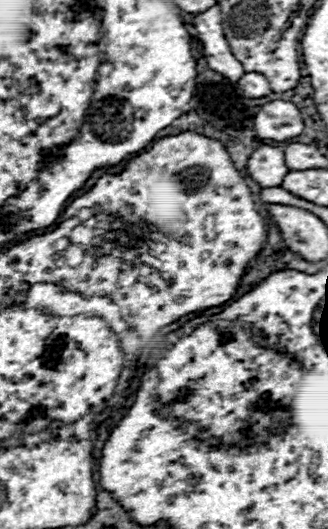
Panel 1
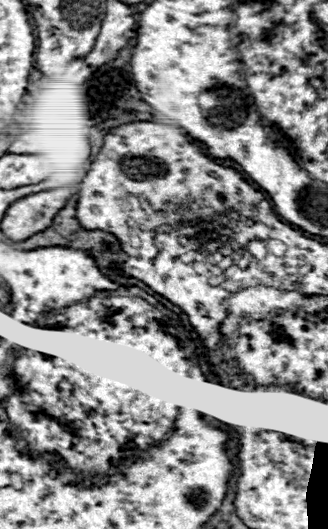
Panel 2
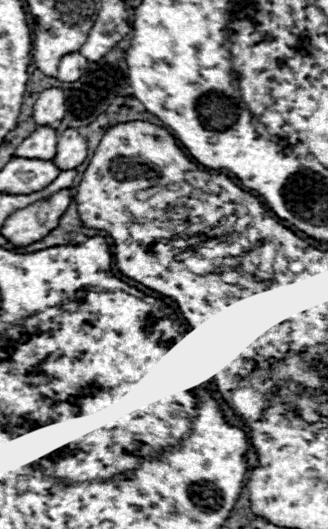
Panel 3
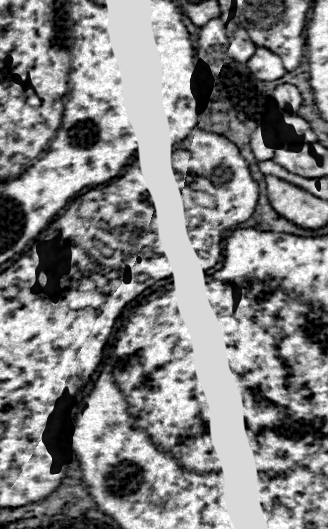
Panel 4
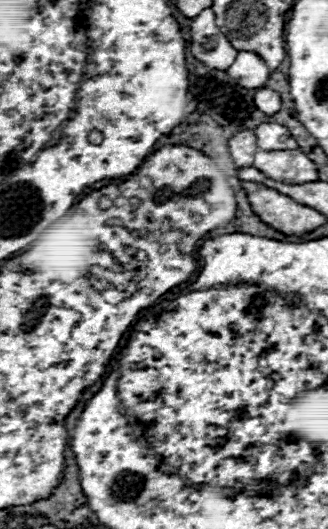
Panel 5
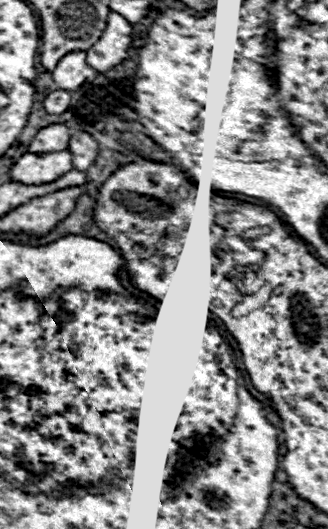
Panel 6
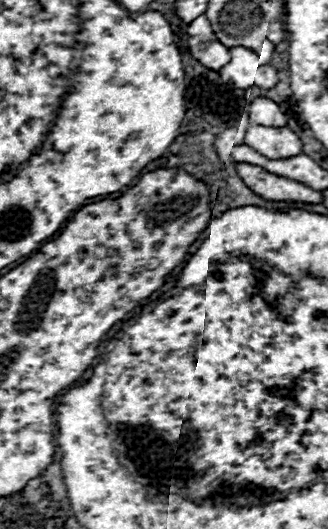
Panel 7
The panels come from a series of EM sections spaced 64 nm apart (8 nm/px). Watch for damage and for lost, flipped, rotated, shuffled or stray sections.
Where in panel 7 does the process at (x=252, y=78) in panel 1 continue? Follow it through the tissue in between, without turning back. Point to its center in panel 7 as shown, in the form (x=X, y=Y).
(x=246, y=70)

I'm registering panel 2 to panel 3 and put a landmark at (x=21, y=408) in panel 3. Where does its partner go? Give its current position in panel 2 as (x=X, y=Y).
(x=24, y=429)

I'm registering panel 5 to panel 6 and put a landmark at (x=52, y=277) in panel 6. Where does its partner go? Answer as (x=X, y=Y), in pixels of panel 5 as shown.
(x=268, y=264)

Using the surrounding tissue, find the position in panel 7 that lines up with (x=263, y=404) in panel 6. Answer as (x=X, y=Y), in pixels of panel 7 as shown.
(x=77, y=398)

